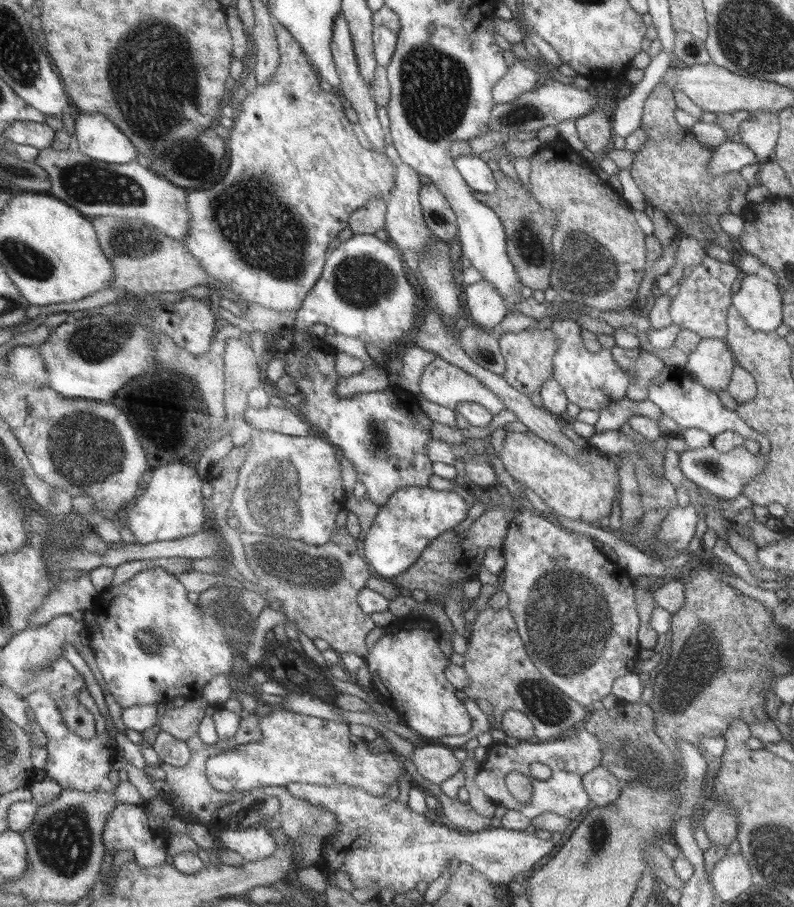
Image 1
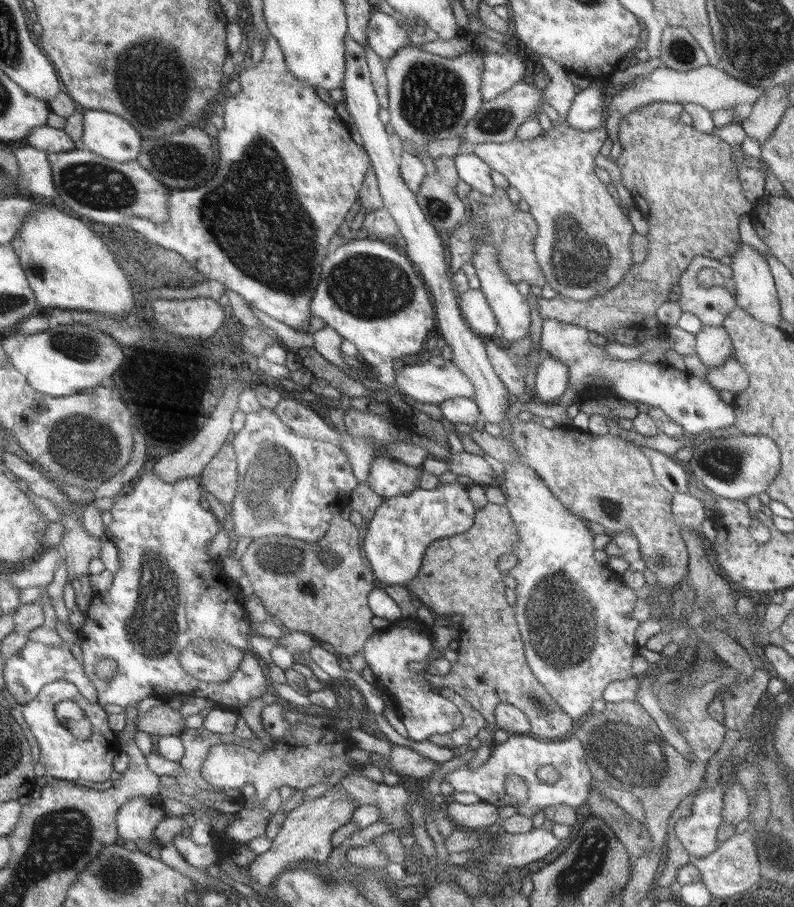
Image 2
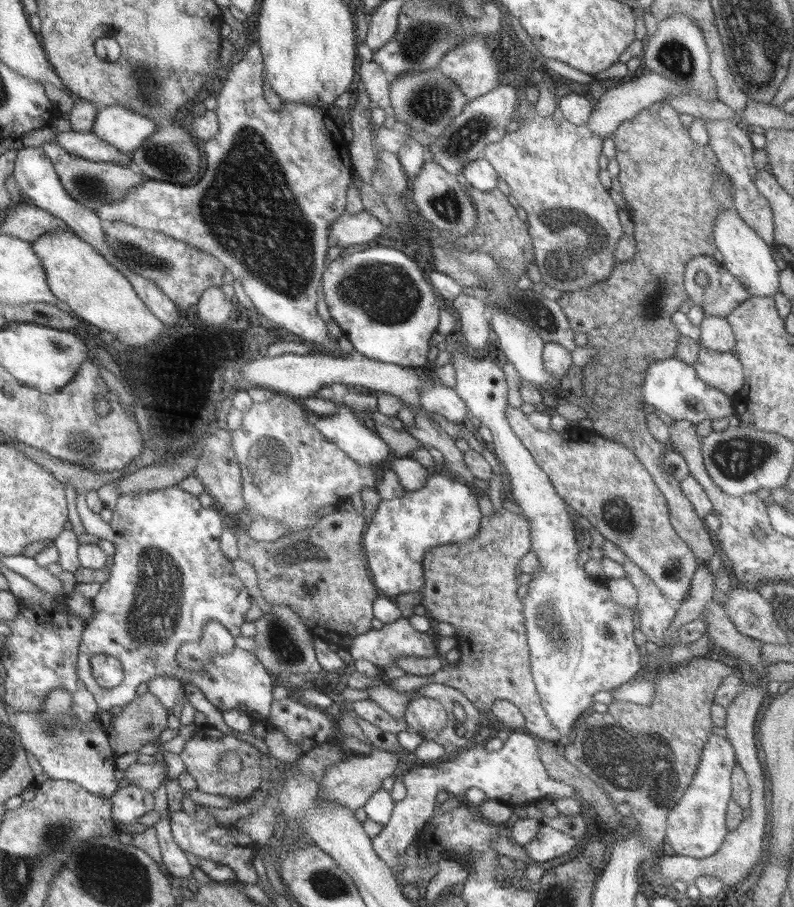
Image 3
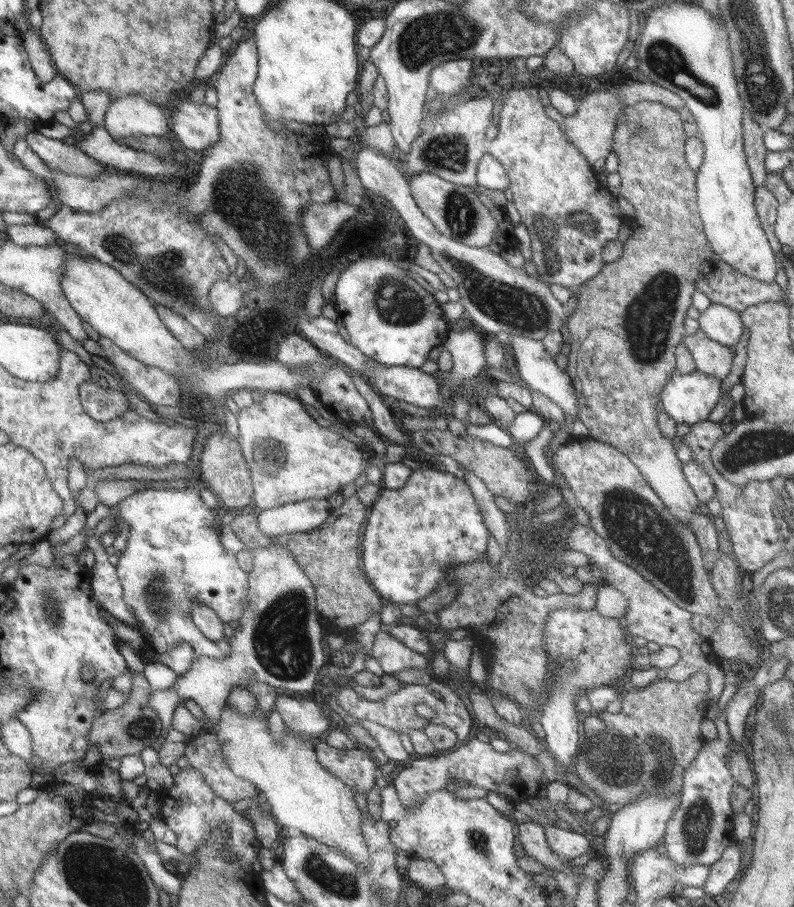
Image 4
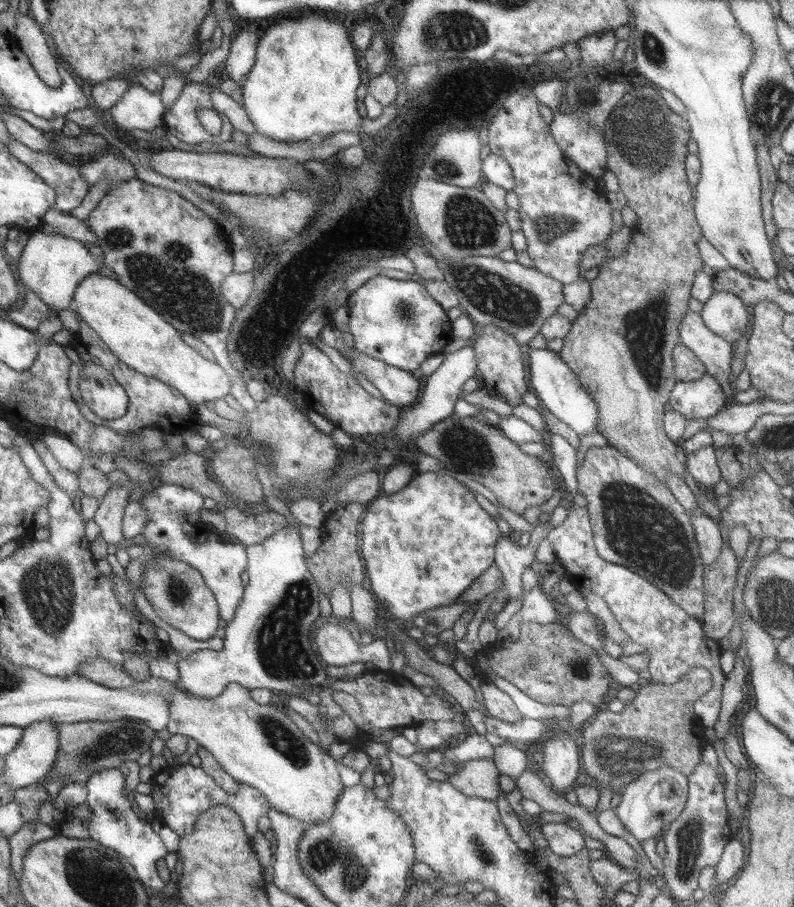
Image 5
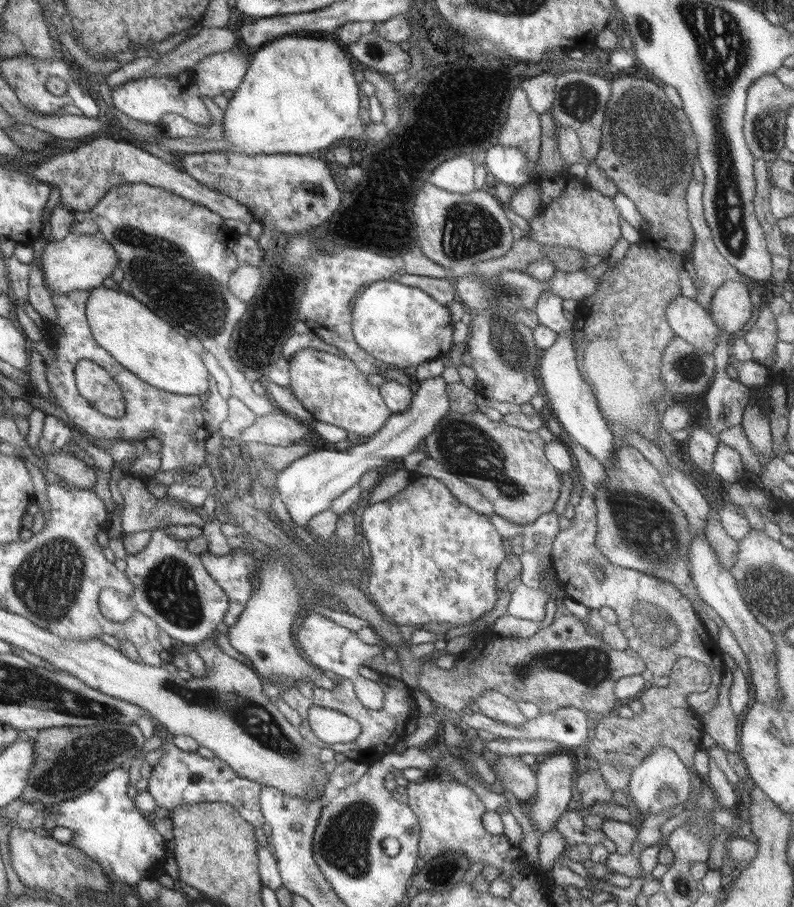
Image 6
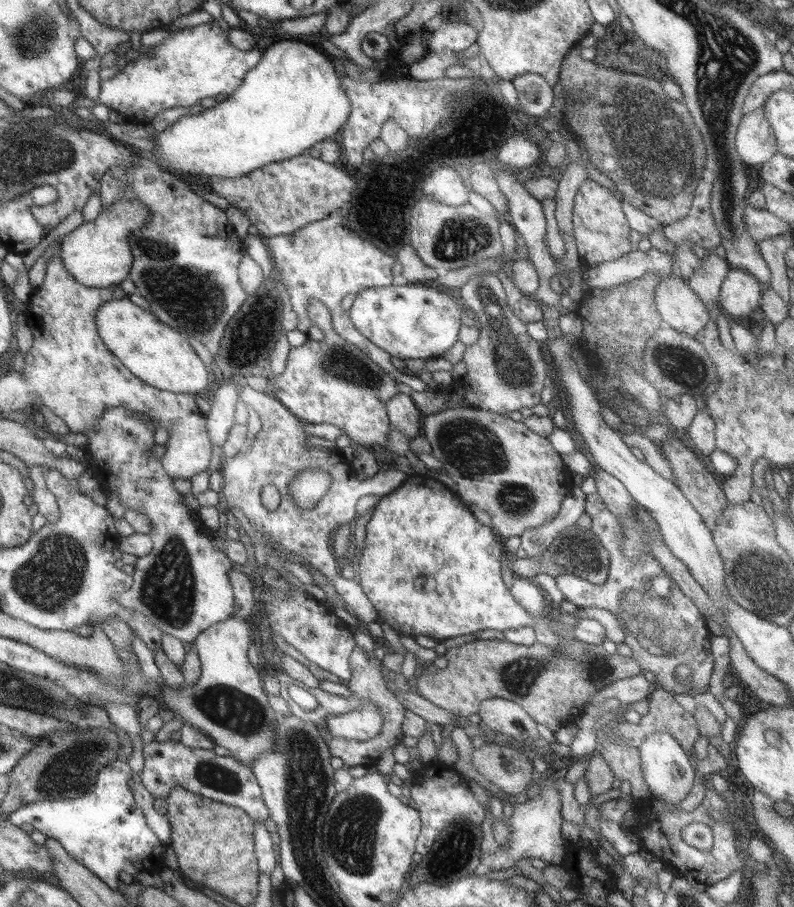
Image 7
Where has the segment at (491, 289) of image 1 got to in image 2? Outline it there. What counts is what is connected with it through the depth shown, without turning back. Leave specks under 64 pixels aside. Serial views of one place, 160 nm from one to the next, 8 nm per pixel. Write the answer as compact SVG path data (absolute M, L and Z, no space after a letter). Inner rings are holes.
M468 289L460 294L458 304L468 326L481 337L499 330L498 321L486 295L480 289Z

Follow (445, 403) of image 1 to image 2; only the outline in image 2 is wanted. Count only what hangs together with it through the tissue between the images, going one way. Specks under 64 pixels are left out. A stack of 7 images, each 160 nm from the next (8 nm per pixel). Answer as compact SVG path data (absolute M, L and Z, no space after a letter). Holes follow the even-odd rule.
M434 354L429 360L415 365L406 365L395 373L397 384L392 386L393 393L402 395L405 399L413 402L440 404L449 398L474 398L477 390L468 378L452 360L446 360L439 354Z

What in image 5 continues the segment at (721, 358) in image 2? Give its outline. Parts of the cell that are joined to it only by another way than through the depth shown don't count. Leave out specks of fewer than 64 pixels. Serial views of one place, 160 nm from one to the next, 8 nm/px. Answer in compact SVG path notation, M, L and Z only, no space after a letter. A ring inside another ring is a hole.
M714 292L699 312L703 323L720 338L736 344L750 318L747 306L731 292Z

